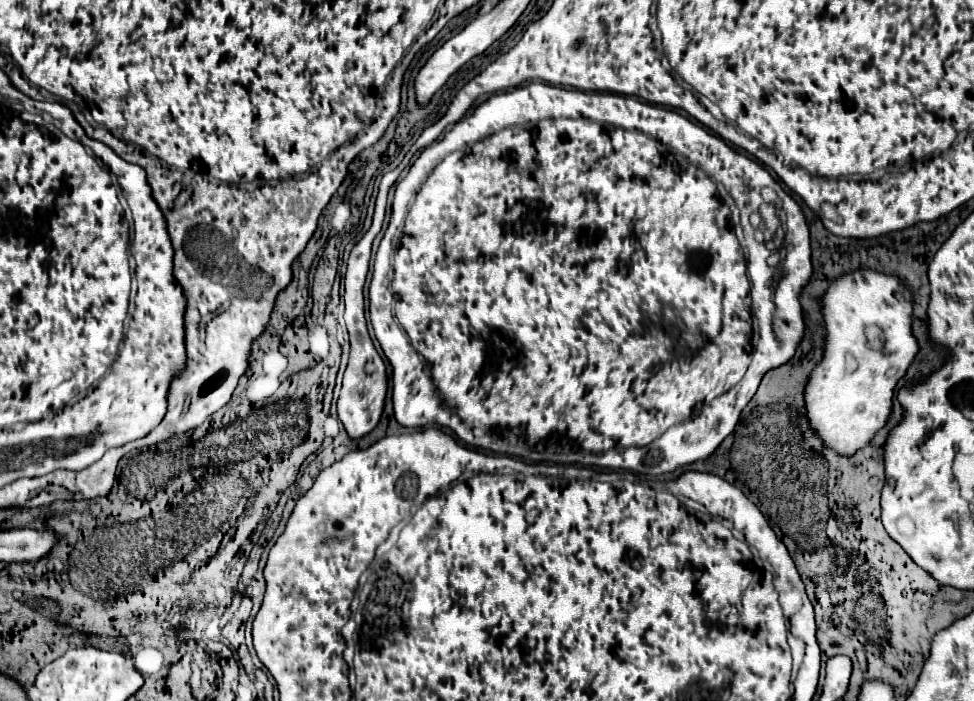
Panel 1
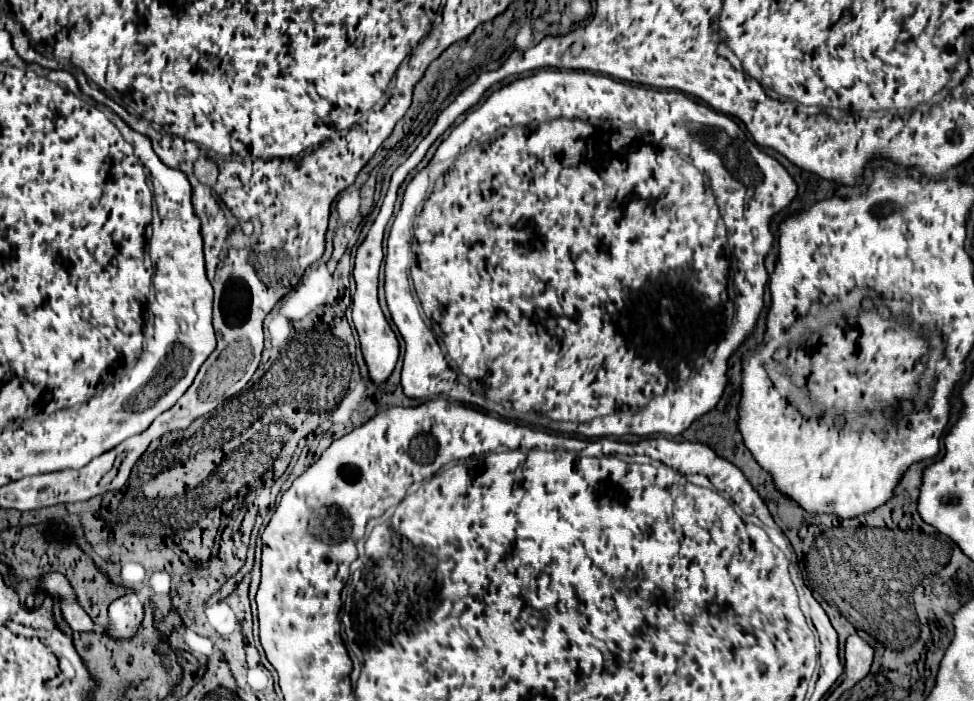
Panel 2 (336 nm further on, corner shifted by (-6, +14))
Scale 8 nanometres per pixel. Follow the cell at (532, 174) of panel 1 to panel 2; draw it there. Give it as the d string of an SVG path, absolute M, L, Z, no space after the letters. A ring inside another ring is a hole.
M538 70L538 72L536 72L536 74L530 74L530 76L526 76L526 78L518 78L518 80L514 80L514 82L508 82L508 84L504 84L504 86L502 86L502 88L500 88L500 90L496 90L496 92L492 92L492 94L490 94L490 96L488 96L488 98L486 98L486 102L484 102L484 104L482 104L482 106L478 106L478 108L476 108L476 110L472 110L472 112L470 112L470 114L468 114L468 116L466 116L466 120L464 120L464 122L460 122L460 124L458 124L458 126L454 126L454 128L452 128L452 132L450 132L450 136L448 136L448 138L446 138L446 140L442 140L442 142L440 142L440 146L438 146L438 150L436 150L436 152L434 152L434 156L432 156L432 160L430 160L430 164L428 164L428 166L426 166L426 168L422 168L422 170L420 170L420 172L418 172L418 174L416 174L416 176L414 176L414 178L412 178L412 180L410 180L410 182L408 182L408 186L406 186L406 192L404 192L404 204L402 204L402 206L400 206L400 212L398 212L398 214L396 214L396 220L394 220L394 224L392 224L392 230L390 230L390 236L388 236L388 254L386 254L386 258L385 258L385 284L384 284L384 290L385 290L385 296L386 296L386 302L388 302L388 310L390 310L390 316L392 316L392 320L394 320L394 324L396 324L396 328L398 328L398 330L400 330L400 334L402 334L402 338L404 338L404 342L406 342L406 354L404 354L404 368L402 368L402 388L404 388L404 394L406 394L406 396L408 396L408 398L434 398L434 396L446 396L446 398L450 398L450 400L454 400L454 402L464 402L464 404L474 404L474 406L478 406L478 408L482 408L482 410L488 410L488 412L500 412L500 416L506 416L506 418L512 418L512 410L514 410L514 412L518 412L518 414L538 414L538 416L546 416L546 418L548 418L548 420L552 420L552 422L576 422L576 424L588 424L588 422L594 422L594 420L596 420L596 419L597 419L597 426L600 426L600 422L598 422L598 420L600 420L600 418L606 418L606 430L604 430L604 432L594 432L594 436L600 436L600 437L601 437L601 436L628 436L628 434L634 434L634 436L640 436L640 438L646 438L646 436L652 436L652 434L668 434L668 436L678 436L678 434L682 434L682 432L684 432L684 430L688 430L688 428L690 428L690 424L692 424L692 422L694 422L694 420L698 420L698 418L700 418L700 416L704 416L704 414L706 414L706 412L708 412L708 410L714 410L714 408L716 408L716 402L718 402L718 400L720 400L720 398L722 398L722 394L724 394L724 390L726 390L726 386L728 386L728 360L730 360L730 356L732 356L732 354L734 354L734 352L736 352L736 350L738 350L738 348L740 348L740 346L742 346L742 344L744 344L744 342L746 342L746 338L748 338L748 336L752 336L752 332L754 332L754 328L756 328L756 322L758 322L758 318L760 318L760 314L762 314L762 308L764 308L764 306L760 306L760 304L764 304L764 290L766 290L766 285L767 285L767 284L768 284L768 282L760 282L760 274L764 274L764 270L760 270L760 254L756 254L756 224L758 224L758 218L759 218L759 217L761 217L761 216L762 216L762 218L763 218L763 219L764 219L764 222L772 222L772 217L771 217L771 218L770 218L770 216L769 216L769 215L770 215L770 214L769 214L769 213L774 213L774 214L776 214L776 213L777 213L777 214L778 214L778 213L779 213L779 212L781 212L781 211L782 211L782 210L783 210L783 209L785 209L785 208L788 208L788 204L792 204L792 200L794 200L794 198L796 198L796 194L798 194L798 186L796 186L796 182L794 182L794 180L792 180L792 178L790 178L790 174L788 174L788 172L786 172L786 168L784 168L784 166L782 166L782 164L780 164L780 162L778 162L778 160L774 160L774 158L772 158L772 156L768 156L768 154L766 154L766 152L762 152L762 150L760 150L760 148L758 148L758 146L756 146L756 144L754 144L754 142L752 142L752 140L750 140L750 138L748 138L748 136L746 136L746 134L744 134L744 132L732 132L732 128L740 128L740 126L738 126L738 124L736 124L736 122L734 122L734 120L732 120L732 118L728 118L728 116L724 116L724 114L720 114L720 112L714 112L714 110L712 110L712 108L708 108L708 106L704 106L704 104L698 104L698 102L694 102L694 100L692 100L692 98L688 98L688 95L687 95L687 94L684 94L684 93L683 93L683 92L680 92L680 91L677 91L677 90L656 90L656 88L644 88L644 86L632 86L632 84L629 84L629 83L627 83L627 82L624 82L624 81L621 81L621 80L618 80L618 79L616 79L616 78L612 78L612 76L608 76L608 75L604 75L604 74L592 74L592 72L566 72L566 70ZM612 90L614 90L614 96L612 96ZM570 110L572 110L572 112L570 112ZM616 118L618 118L618 120L616 120ZM631 127L633 127L633 128L634 128L634 130L632 130L632 128L631 128ZM641 131L644 131L644 132L647 132L647 133L648 133L648 134L651 134L651 135L652 135L652 138L654 138L654 140L656 140L656 142L662 142L662 144L666 144L666 146L656 146L656 142L648 142L648 140L646 140L646 136L642 136L642 134L640 134L640 133L641 133ZM668 146L670 146L670 148L668 148ZM674 148L676 148L676 150L680 150L680 154L684 154L684 158L688 158L688 162L686 162L686 160L684 160L684 158L682 158L682 156L680 156L680 154L678 154L678 152L676 152L676 150L674 150ZM714 154L718 154L718 156L714 156ZM756 154L758 154L758 156L756 156ZM754 156L756 156L756 158L754 158ZM690 162L692 162L692 164L694 164L694 166L692 166L692 164L690 164ZM714 162L724 162L724 164L722 164L722 166L714 166ZM750 162L752 162L752 164L750 164ZM696 168L698 168L698 170L696 170ZM700 172L702 172L702 174L700 174ZM704 174L708 174L708 182L710 182L710 186L712 186L712 188L710 188L710 186L708 186L708 182L706 182L706 178L704 178ZM712 190L716 190L716 196L714 196L714 192L712 192ZM716 200L718 200L718 202L720 202L720 210L718 210L718 204L716 204ZM720 212L722 212L722 214L720 214ZM722 218L724 218L724 220L722 220ZM724 222L725 222L725 225L726 225L726 226L727 226L727 228L728 228L728 238L726 238L726 226L724 226ZM728 243L729 243L729 244L731 244L731 247L732 247L732 249L730 249L730 248L729 248L729 246L728 246ZM733 250L734 250L734 254L736 254L736 260L738 260L738 262L739 262L739 263L737 263L737 264L738 264L738 266L740 266L740 274L736 274L736 276L733 276L733 287L734 287L734 289L735 289L735 291L736 291L736 304L734 304L734 300L732 300L732 296L730 296L730 262L726 262L726 260L728 260L728 256L730 256L730 251L733 251ZM646 280L648 280L648 282L646 282ZM735 283L736 283L736 284L735 284ZM412 292L414 292L414 295L413 295L413 294L412 294ZM415 296L416 296L416 297L415 297ZM438 338L442 338L442 340L444 340L444 344L446 344L446 352L448 352L448 356L450 356L450 360L452 360L452 362L454 362L454 364L450 364L450 362L448 362L448 360L446 360L446 356L444 356L444 352L442 352L442 348L440 348L440 344L438 344ZM720 344L722 344L722 350L720 350ZM458 370L460 370L460 372L462 372L462 374L464 374L464 376L466 376L466 380L460 380L460 378L458 378Z

